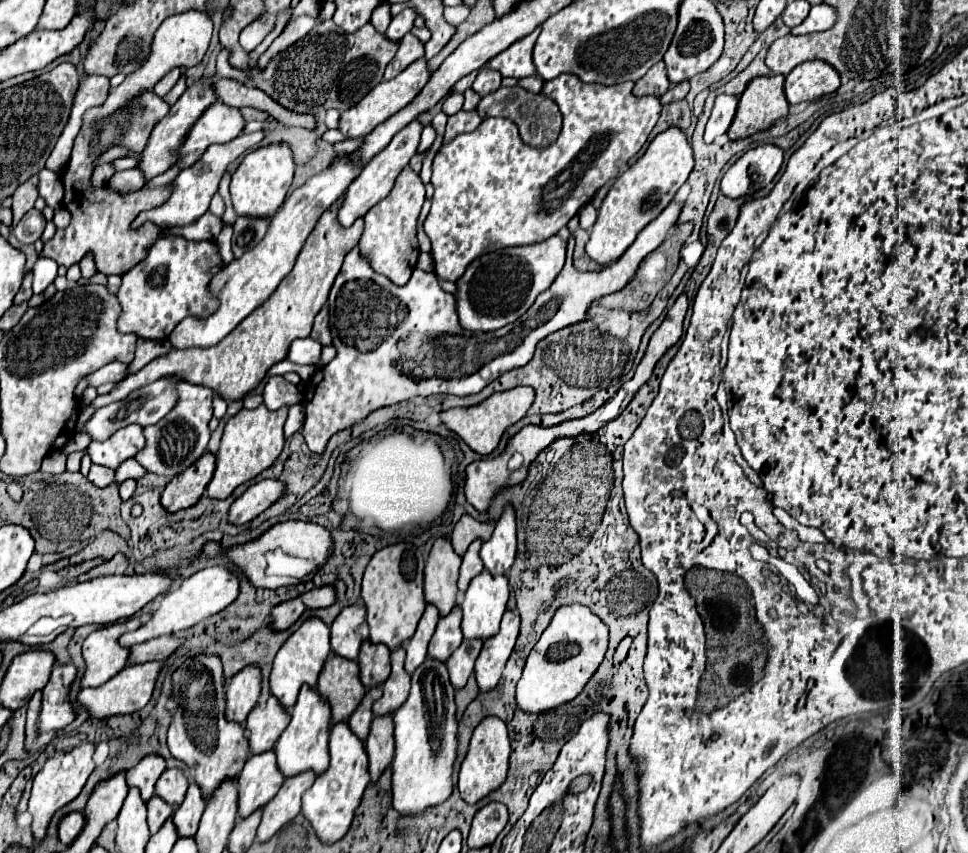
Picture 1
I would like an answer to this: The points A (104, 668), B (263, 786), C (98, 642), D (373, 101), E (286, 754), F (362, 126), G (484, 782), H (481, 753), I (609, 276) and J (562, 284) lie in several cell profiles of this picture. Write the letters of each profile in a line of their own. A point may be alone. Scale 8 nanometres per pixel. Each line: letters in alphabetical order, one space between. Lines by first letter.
A C
B
D F
E
G H
I J

